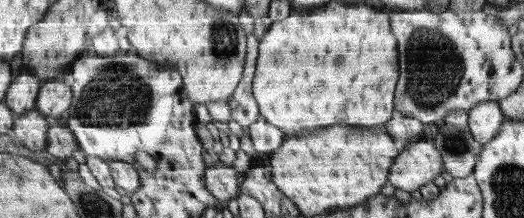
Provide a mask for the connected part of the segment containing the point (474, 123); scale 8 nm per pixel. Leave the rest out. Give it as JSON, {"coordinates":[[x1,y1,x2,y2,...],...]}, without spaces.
{"coordinates":[[486,101,469,113,469,129,476,141,484,145,492,141,503,127,507,117,497,102]]}

